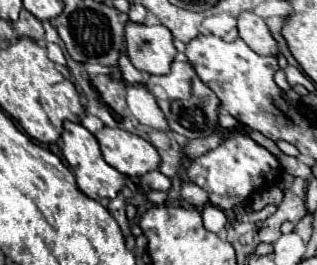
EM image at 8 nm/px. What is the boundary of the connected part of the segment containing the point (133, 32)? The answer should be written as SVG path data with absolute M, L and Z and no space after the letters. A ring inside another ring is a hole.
M126 24L126 46L130 62L148 74L166 74L178 50L174 48L174 36L166 26L142 26Z

